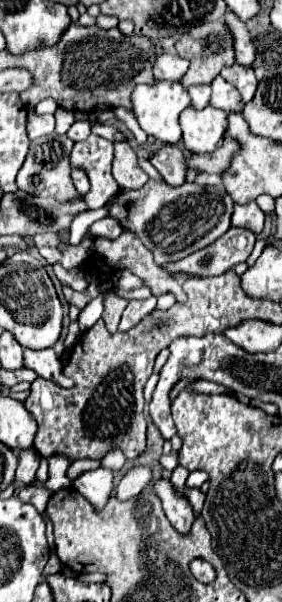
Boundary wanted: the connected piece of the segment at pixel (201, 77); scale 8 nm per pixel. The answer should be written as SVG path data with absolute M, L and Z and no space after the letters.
M219 19L219 21L213 21L213 23L205 23L205 25L199 25L199 27L193 27L189 33L185 33L177 45L175 45L175 51L179 57L185 57L189 59L191 67L189 67L189 73L181 79L181 83L185 87L191 87L191 85L209 85L219 73L223 67L229 67L235 63L235 49L233 49L233 35L231 31L227 29L225 21Z

